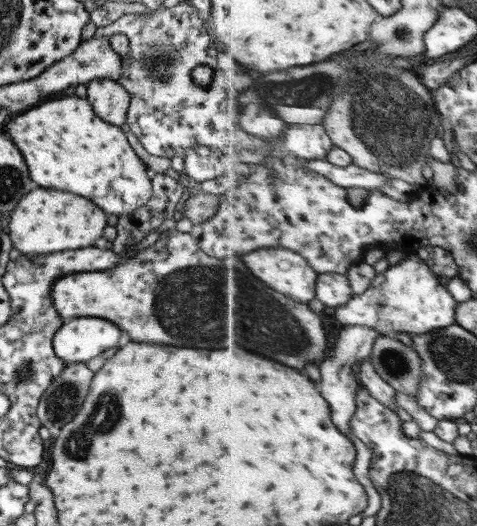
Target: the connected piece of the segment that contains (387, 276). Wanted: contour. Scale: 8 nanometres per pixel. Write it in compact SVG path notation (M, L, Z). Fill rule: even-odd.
M415 255L388 267L373 279L370 289L355 296L344 305L335 308L335 318L345 326L365 325L377 329L380 336L397 338L404 333L426 335L436 333L438 328L457 323L459 303L447 286L440 283L439 275L422 258Z

